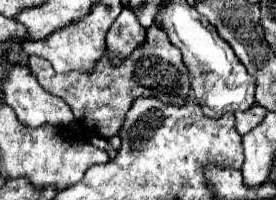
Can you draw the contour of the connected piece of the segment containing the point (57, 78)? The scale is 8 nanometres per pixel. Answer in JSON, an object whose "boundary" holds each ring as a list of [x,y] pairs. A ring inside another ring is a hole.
{"boundary":[[[151,25],[147,29],[145,41],[131,55],[123,57],[119,65],[113,63],[111,51],[105,49],[95,67],[85,73],[81,71],[57,73],[51,67],[51,63],[47,63],[47,59],[39,55],[29,55],[27,67],[49,93],[61,97],[71,107],[77,123],[83,123],[91,133],[97,133],[101,137],[117,135],[119,123],[123,123],[123,115],[129,111],[135,97],[155,95],[163,97],[165,103],[181,105],[191,93],[187,69],[181,63],[179,49],[171,47],[167,35],[159,31],[159,25]]]}

